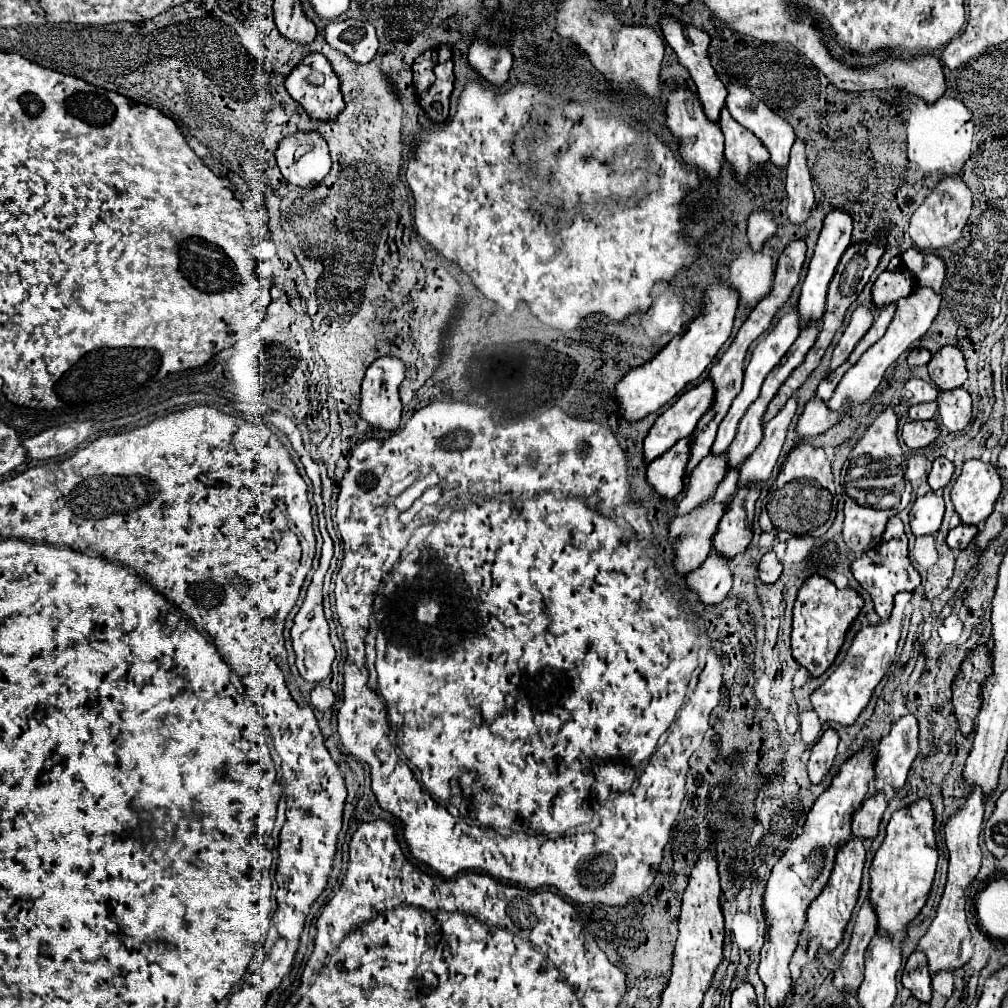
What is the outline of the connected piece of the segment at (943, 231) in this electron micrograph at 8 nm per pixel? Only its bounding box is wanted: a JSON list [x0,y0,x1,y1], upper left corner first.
[909,178,973,250]

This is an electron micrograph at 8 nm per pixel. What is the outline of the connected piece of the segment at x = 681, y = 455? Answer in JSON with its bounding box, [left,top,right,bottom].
[647,438,691,498]

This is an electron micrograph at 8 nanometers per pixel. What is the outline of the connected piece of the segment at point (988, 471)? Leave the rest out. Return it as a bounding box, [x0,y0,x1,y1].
[951,460,1001,526]

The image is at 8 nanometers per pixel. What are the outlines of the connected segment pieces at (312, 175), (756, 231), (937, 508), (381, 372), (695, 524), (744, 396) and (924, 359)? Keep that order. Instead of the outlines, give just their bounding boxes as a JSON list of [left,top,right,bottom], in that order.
[[275,130,331,186],[747,208,777,252],[911,492,943,536],[361,358,405,430],[669,468,739,576],[711,304,799,452],[907,348,931,368]]

